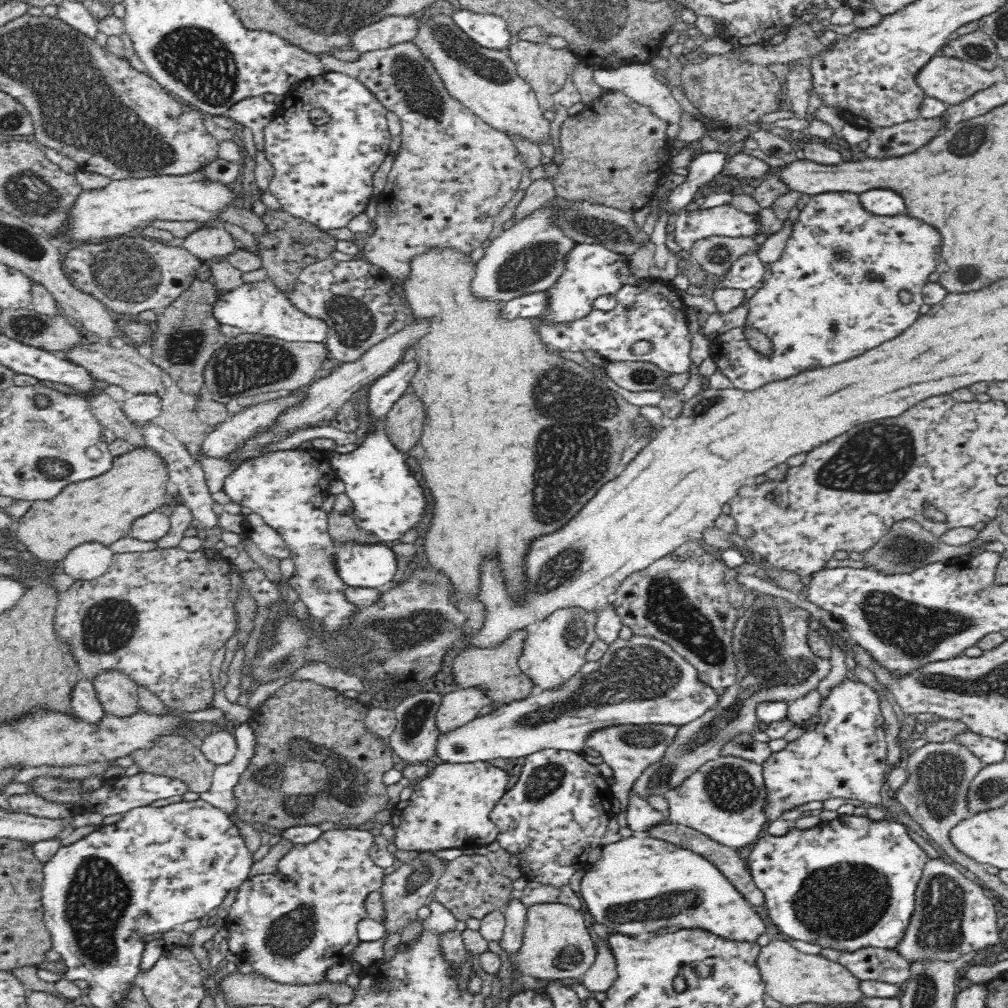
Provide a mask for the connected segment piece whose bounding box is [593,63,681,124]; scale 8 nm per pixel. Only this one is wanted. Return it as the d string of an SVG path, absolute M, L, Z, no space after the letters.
M632 63L619 69L596 67L593 75L604 90L608 87L621 90L634 102L651 106L660 118L672 124L680 122L680 104L669 93L668 86L658 80L650 63Z

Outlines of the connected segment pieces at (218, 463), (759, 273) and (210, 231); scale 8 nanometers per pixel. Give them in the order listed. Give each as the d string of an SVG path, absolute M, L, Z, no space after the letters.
M189 443L186 445L186 449L190 452L196 461L202 467L204 471L204 479L206 480L206 486L210 490L210 494L216 494L220 492L224 487L225 478L237 468L243 461L242 458L238 458L235 461L229 461L223 458L210 458L210 456L204 456L200 452L201 445Z
M747 252L741 258L738 258L730 270L722 278L724 288L733 288L738 290L748 290L748 288L758 288L764 282L766 276L764 264L756 256L756 252Z
M204 226L194 234L185 238L182 247L188 249L200 260L212 259L214 256L224 258L234 253L238 243L226 230L220 226L209 228Z

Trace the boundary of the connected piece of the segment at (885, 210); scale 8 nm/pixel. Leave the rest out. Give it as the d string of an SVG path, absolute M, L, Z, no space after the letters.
M874 189L859 195L859 202L864 211L873 217L892 217L907 215L906 204L896 191Z

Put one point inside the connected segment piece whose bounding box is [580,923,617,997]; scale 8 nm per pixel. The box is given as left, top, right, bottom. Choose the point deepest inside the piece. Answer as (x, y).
(602, 974)

